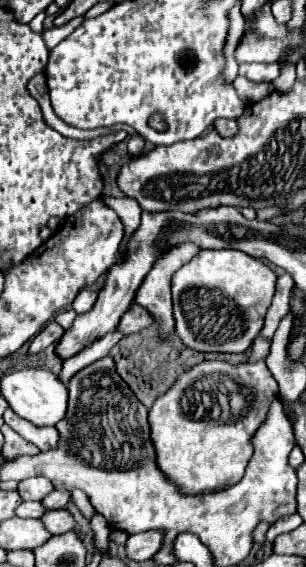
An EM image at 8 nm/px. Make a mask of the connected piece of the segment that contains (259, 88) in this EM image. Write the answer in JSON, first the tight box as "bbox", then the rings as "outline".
{"bbox":[234,77,274,101],"outline":[[[236,77],[234,87],[236,87],[238,95],[246,101],[256,101],[256,99],[266,97],[274,91],[271,83],[255,83],[244,79],[244,77]]]}

